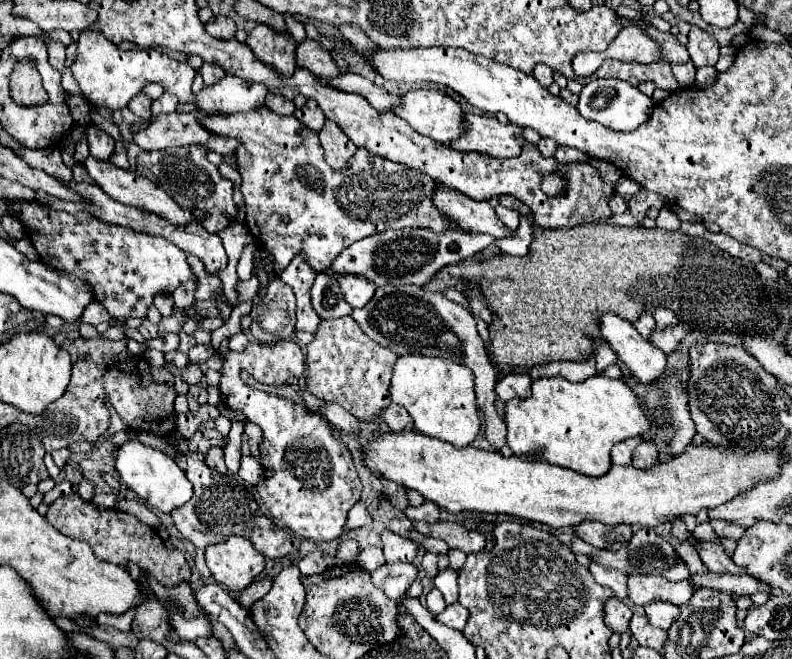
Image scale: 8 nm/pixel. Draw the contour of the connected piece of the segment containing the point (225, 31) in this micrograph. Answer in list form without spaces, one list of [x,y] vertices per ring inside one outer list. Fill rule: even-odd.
[[[225,15],[211,17],[211,21],[205,23],[205,29],[211,37],[217,37],[217,39],[231,39],[231,37],[235,37],[235,31],[237,31],[235,21]]]

